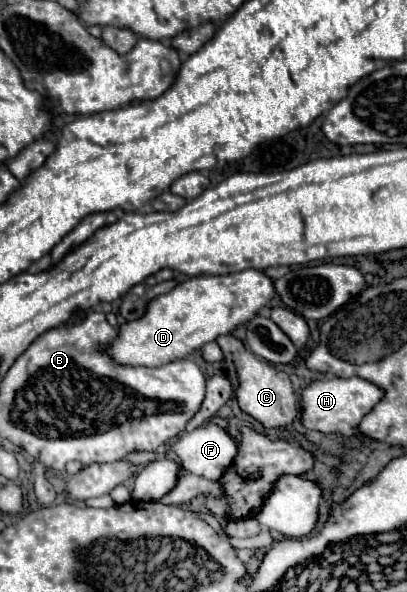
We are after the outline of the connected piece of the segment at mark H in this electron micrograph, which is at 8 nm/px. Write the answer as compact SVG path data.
M330 377L330 379L318 379L308 383L300 391L300 423L306 429L316 429L322 433L334 433L334 435L354 435L354 425L362 421L362 417L382 399L382 389L376 385L370 385L370 381L362 381L360 377Z

